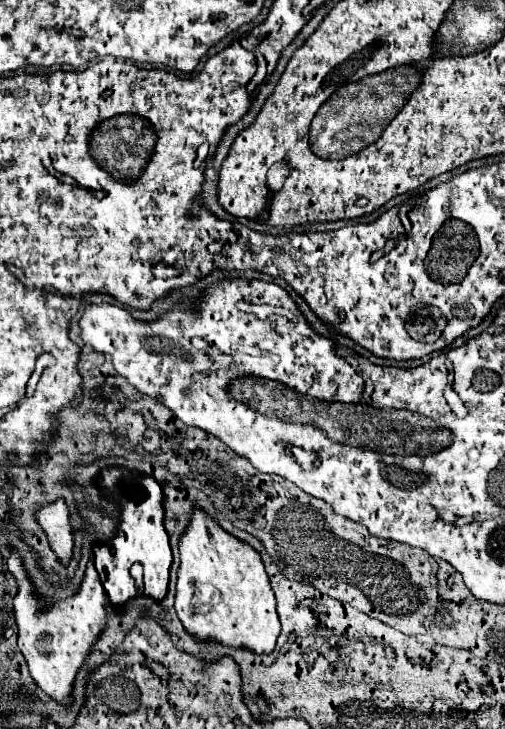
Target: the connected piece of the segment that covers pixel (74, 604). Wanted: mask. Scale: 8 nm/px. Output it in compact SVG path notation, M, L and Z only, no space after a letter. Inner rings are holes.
M12 552L6 564L8 570L16 576L20 588L18 596L14 598L14 616L18 624L18 648L26 658L30 676L46 696L62 706L68 706L72 704L72 688L78 670L86 662L100 634L106 630L106 594L96 568L92 566L92 562L88 564L82 590L76 596L60 600L58 608L48 608L42 612L36 606L36 594L32 592L32 582L22 568L20 556Z

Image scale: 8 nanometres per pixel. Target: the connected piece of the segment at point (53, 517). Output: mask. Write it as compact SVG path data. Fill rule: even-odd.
M58 498L56 502L50 502L34 512L36 522L46 532L46 538L50 542L52 552L56 554L58 562L62 566L68 566L68 562L74 556L74 534L70 524L70 508L66 506L64 498ZM48 518L48 520L42 520Z

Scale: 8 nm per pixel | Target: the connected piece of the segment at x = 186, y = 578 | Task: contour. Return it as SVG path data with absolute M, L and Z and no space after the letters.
M194 510L180 538L180 560L176 612L188 634L230 648L246 648L254 654L270 654L280 634L280 620L258 552L224 532L202 510Z

